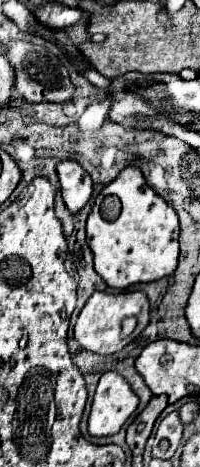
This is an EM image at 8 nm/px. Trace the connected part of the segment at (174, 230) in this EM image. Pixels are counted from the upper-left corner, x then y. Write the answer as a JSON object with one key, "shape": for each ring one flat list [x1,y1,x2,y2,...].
{"shape":[[135,167,123,169,101,195,117,195,123,203,123,211,115,221,101,217,99,201,95,201,87,217,87,241,95,257,95,271,105,283,113,289,125,289,135,283,151,283,173,275,179,257,179,219,175,209,147,185,143,173]]}

